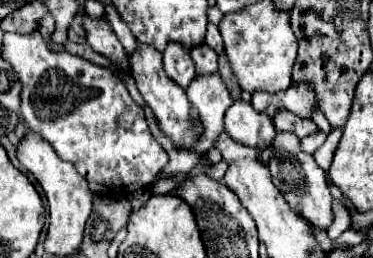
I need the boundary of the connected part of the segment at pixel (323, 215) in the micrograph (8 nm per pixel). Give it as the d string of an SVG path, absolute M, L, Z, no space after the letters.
M278 133L274 147L274 157L268 163L272 183L276 183L278 191L282 191L284 199L288 199L288 205L294 211L300 211L310 225L326 231L332 223L332 195L326 185L326 171L314 163L312 155L300 151L300 139L292 133Z

